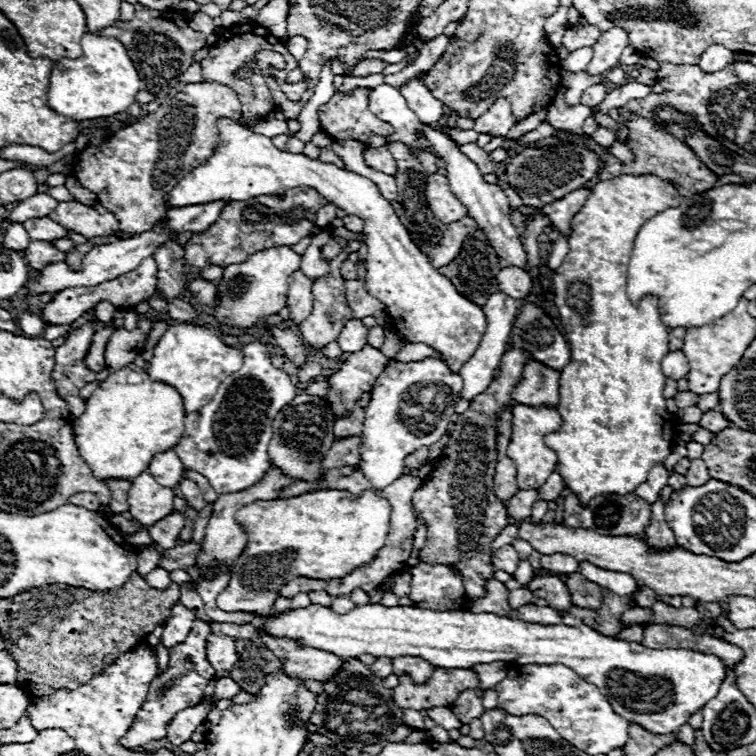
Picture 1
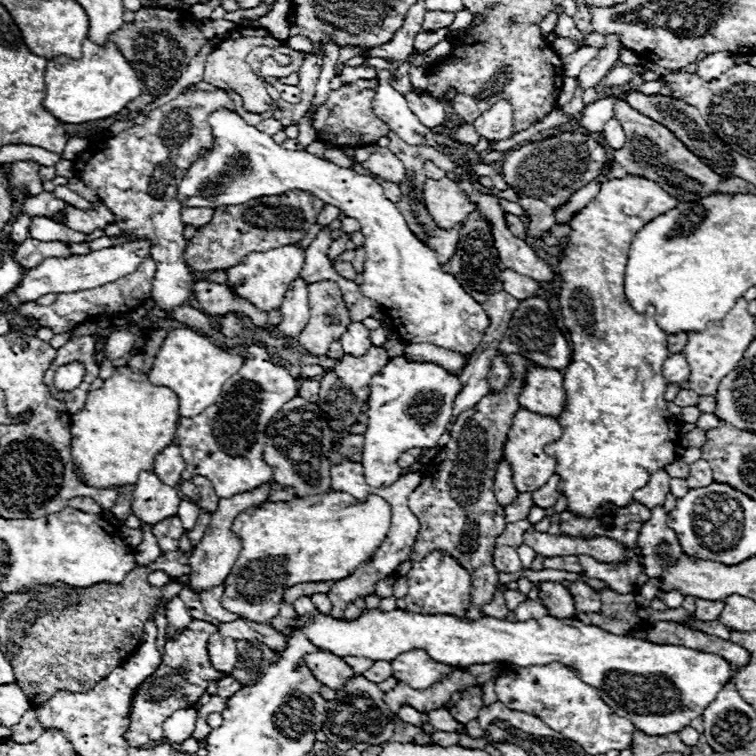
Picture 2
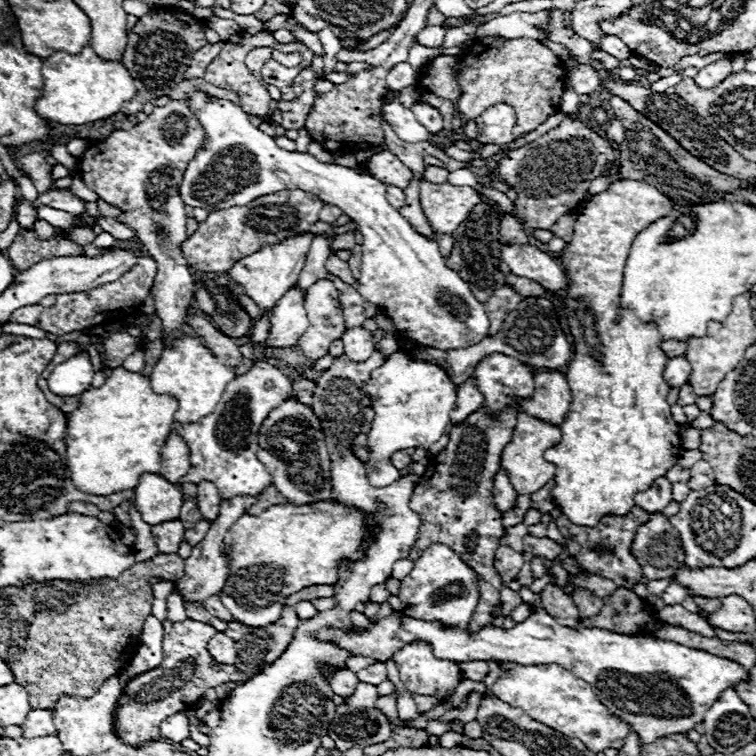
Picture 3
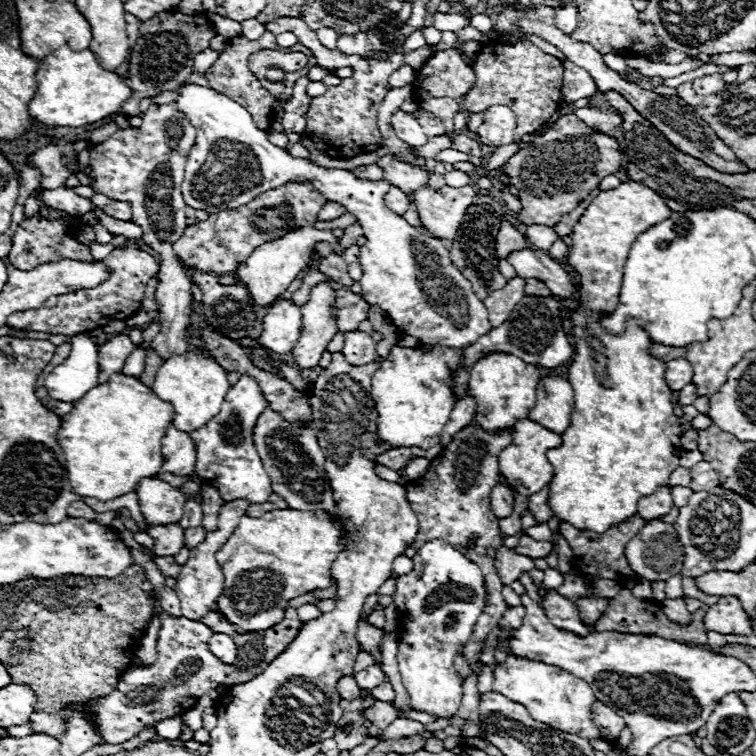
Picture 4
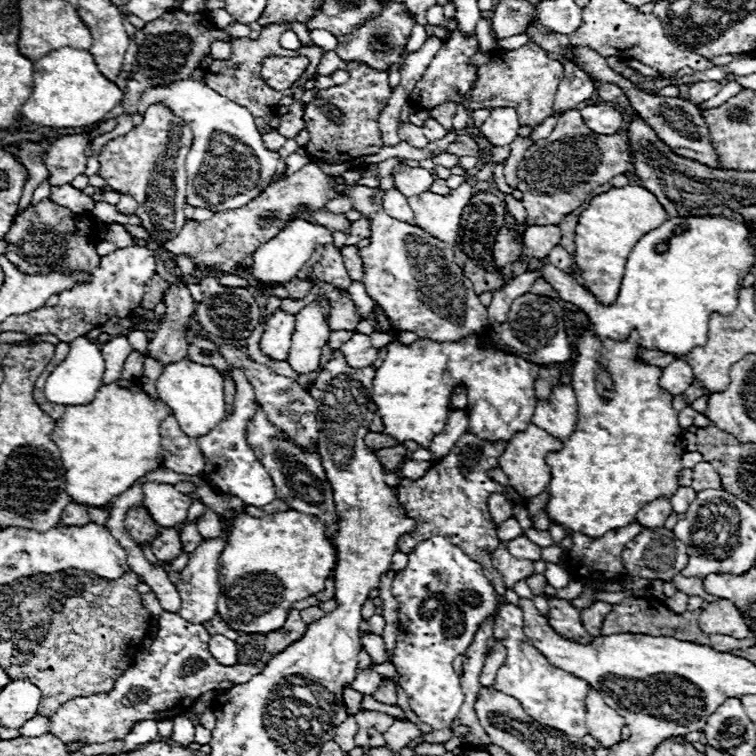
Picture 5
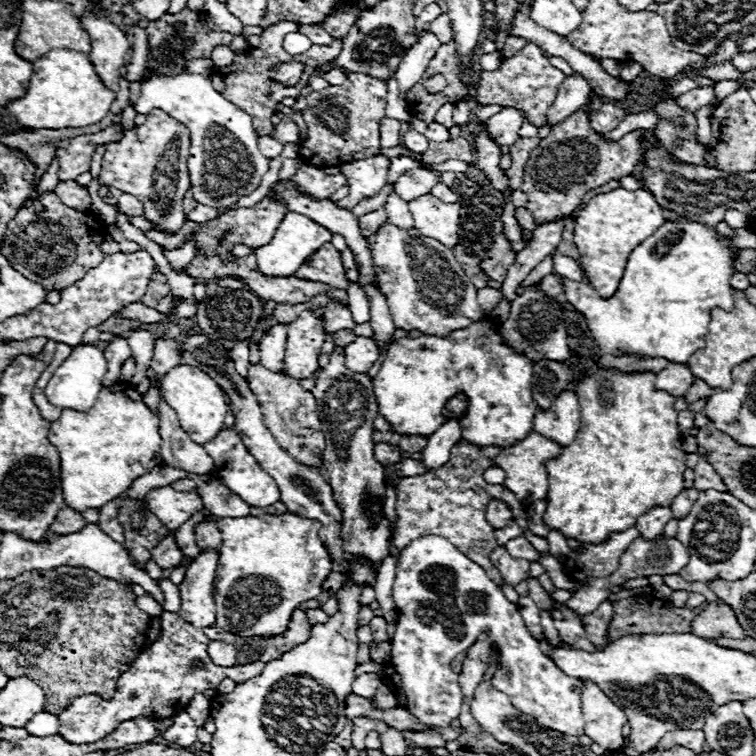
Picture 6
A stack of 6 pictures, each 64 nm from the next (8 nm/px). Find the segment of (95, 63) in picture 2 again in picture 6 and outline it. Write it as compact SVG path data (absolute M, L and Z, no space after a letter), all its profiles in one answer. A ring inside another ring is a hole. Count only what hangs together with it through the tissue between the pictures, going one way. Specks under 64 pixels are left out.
M58 48L40 56L36 62L32 62L32 66L34 72L30 76L26 94L6 106L8 116L12 116L18 124L34 130L82 128L100 122L108 114L116 96L104 88L86 54Z

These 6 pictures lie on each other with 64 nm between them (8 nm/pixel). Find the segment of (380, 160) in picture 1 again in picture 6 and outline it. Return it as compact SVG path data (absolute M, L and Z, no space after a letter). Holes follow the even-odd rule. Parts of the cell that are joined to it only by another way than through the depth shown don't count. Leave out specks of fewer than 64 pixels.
M414 168L412 172L406 172L404 176L398 178L396 182L396 194L410 202L414 198L420 198L424 194L430 194L430 190L438 184L438 178L434 176L432 170L426 168Z

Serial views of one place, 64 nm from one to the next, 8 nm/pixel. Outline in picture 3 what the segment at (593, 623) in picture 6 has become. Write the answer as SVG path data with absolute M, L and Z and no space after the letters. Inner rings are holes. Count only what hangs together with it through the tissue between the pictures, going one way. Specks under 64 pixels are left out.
M578 588L574 594L572 594L572 600L576 602L578 610L580 610L580 618L592 618L596 614L600 614L604 602L602 598L594 596L590 590L586 588Z

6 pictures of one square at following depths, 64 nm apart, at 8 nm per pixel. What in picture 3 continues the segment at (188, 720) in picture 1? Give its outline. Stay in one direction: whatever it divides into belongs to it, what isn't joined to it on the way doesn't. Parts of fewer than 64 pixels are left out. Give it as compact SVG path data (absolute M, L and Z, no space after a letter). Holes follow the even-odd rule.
M176 712L176 716L170 716L160 725L161 737L174 742L182 742L190 736L188 732L188 718L186 712Z

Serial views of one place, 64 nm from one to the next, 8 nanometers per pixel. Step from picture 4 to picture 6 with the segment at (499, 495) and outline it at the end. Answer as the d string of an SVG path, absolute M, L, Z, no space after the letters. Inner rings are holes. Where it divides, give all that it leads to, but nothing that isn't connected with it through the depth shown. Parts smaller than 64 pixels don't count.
M492 500L492 504L488 504L488 508L486 508L486 520L488 520L488 524L492 524L494 530L498 530L512 522L512 512L504 502Z

